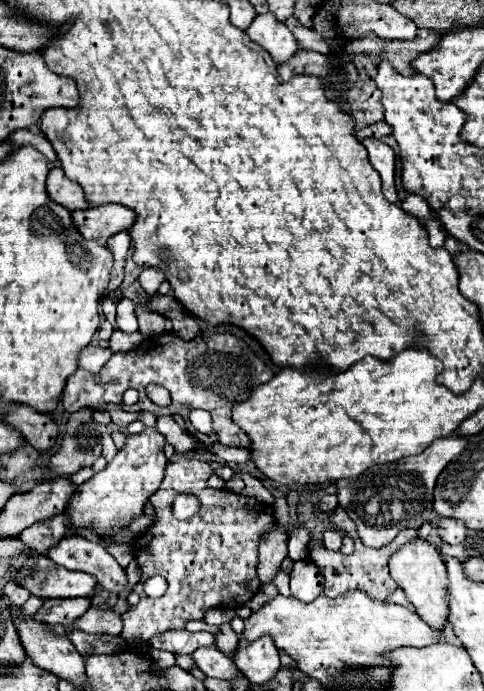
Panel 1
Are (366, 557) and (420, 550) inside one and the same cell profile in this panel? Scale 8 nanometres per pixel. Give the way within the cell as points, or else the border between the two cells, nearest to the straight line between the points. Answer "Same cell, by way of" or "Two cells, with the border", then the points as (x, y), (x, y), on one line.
Two cells, with the border (399, 587), (389, 573), (390, 558), (403, 545), (416, 541), (419, 538)

